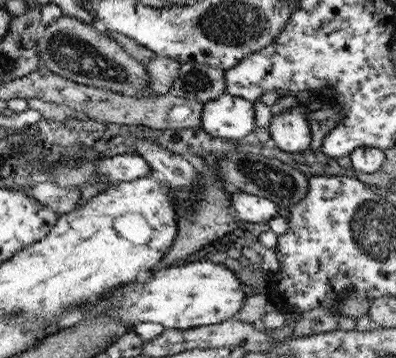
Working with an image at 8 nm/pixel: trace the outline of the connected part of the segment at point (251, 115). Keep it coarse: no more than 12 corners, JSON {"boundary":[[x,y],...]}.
{"boundary":[[225,93],[204,104],[212,137],[252,136],[254,103]]}

